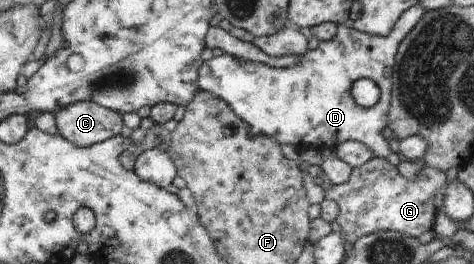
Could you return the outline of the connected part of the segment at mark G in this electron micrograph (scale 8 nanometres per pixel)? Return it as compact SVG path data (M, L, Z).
M371 158L361 167L352 168L348 181L342 184L333 184L325 191L325 200L333 200L338 205L337 225L340 227L339 233L345 235L349 243L355 243L360 237L374 234L375 232L396 231L408 236L418 238L433 229L436 218L435 203L433 196L438 191L443 191L446 182L445 172L425 167L421 169L415 181L408 181L401 176L397 167L392 166L387 158Z

